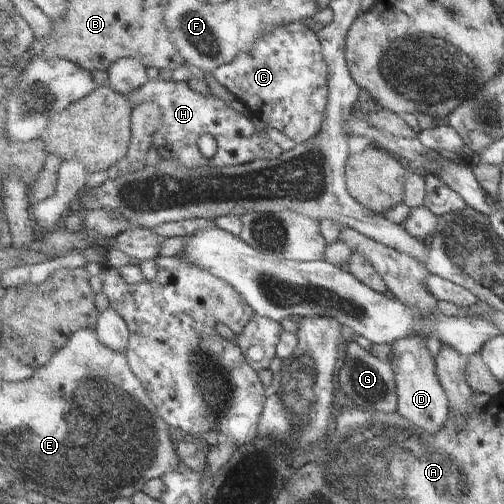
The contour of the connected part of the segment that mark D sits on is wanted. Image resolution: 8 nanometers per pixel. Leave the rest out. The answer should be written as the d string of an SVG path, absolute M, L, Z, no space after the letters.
M417 332L413 336L401 338L393 342L393 358L389 364L395 370L395 380L397 381L398 407L397 410L409 420L418 430L425 430L427 434L435 434L445 420L449 418L450 402L445 392L445 388L439 380L436 370L436 358L431 356L427 347L425 334L419 336Z

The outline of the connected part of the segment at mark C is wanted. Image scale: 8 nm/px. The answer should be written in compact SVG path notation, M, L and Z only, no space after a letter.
M296 22L273 28L269 36L261 36L261 40L257 40L253 52L245 52L244 55L237 56L237 60L233 60L231 64L223 64L212 76L233 93L253 117L284 133L296 145L313 140L317 132L321 132L321 124L324 123L325 110L329 104L329 66L325 64L324 48L316 30L311 30L305 24Z

